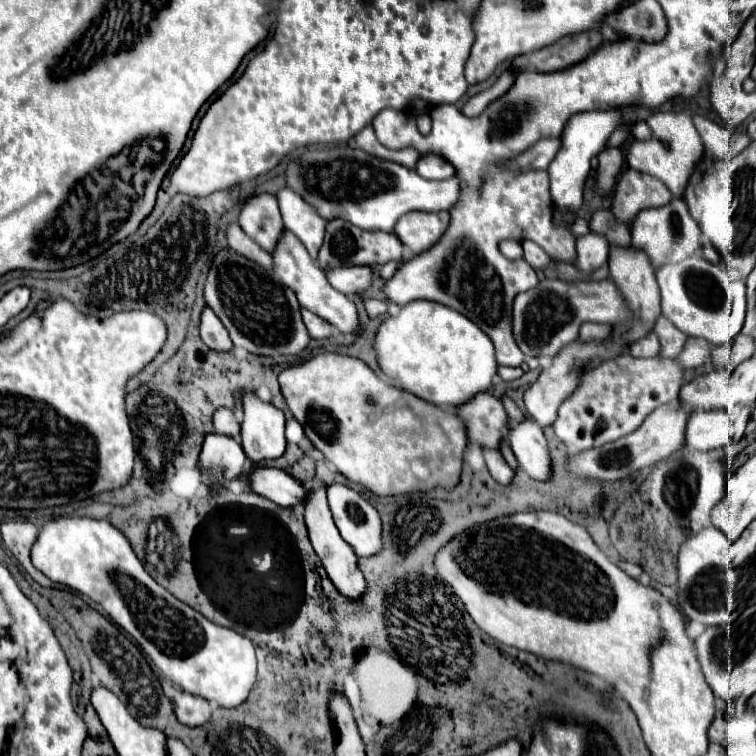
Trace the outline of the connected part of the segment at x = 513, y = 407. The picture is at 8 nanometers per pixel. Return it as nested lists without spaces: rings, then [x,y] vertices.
[[[502,395],[502,405],[504,405],[504,409],[506,409],[506,413],[508,413],[508,417],[510,419],[520,419],[524,413],[518,409],[518,405],[508,397],[508,395]]]

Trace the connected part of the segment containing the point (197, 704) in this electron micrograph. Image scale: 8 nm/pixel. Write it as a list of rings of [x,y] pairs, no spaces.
[[[164,683],[164,695],[174,703],[174,713],[180,723],[196,727],[196,725],[204,725],[210,719],[212,707],[206,699],[172,689],[168,687],[168,683]]]

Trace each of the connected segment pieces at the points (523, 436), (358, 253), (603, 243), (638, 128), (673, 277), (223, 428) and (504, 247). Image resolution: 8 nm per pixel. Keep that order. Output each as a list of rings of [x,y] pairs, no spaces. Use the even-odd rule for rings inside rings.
[[[524,417],[522,421],[516,421],[508,425],[506,429],[510,447],[518,459],[518,465],[530,473],[530,477],[544,481],[550,475],[550,457],[548,457],[548,445],[542,429],[536,421],[530,417]]]
[[[334,219],[326,227],[324,245],[318,253],[318,265],[328,271],[334,267],[352,267],[352,265],[384,265],[388,261],[400,261],[404,257],[404,245],[394,233],[370,233],[350,225],[348,221]]]
[[[586,233],[576,241],[576,267],[582,271],[596,271],[608,263],[608,241],[602,233]]]
[[[638,121],[638,123],[634,125],[634,129],[632,129],[632,135],[634,135],[636,139],[640,139],[640,141],[648,141],[648,139],[652,137],[652,129],[648,127],[646,121]]]
[[[698,255],[656,269],[662,313],[686,335],[704,337],[714,345],[732,345],[746,313],[746,283],[732,279],[720,265]]]
[[[218,409],[218,413],[214,413],[214,429],[220,435],[232,437],[240,443],[240,423],[236,421],[234,413],[230,409]]]
[[[502,241],[500,251],[508,259],[520,259],[522,257],[522,245],[516,243],[516,241]]]

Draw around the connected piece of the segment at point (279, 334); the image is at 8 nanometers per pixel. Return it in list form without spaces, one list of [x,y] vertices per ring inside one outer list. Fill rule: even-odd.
[[[234,251],[216,253],[204,285],[204,297],[208,307],[204,307],[200,317],[200,337],[212,351],[228,353],[236,345],[264,357],[298,355],[310,343],[310,335],[302,321],[294,291],[282,281],[268,275],[266,269],[254,265],[254,261]],[[222,323],[226,327],[222,327]],[[226,329],[230,335],[226,333]],[[230,337],[234,343],[230,341]]]

